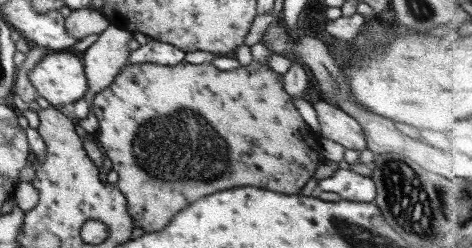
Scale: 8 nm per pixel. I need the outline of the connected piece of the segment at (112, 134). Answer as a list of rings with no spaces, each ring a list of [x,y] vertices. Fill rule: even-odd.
[[[183,60],[175,66],[161,66],[161,64],[155,63],[125,66],[110,86],[95,94],[93,112],[99,121],[96,138],[112,161],[112,169],[119,176],[117,187],[125,195],[127,212],[132,219],[133,228],[141,228],[145,232],[161,230],[167,224],[167,218],[171,218],[175,214],[175,212],[169,212],[169,210],[163,210],[163,208],[171,208],[169,202],[185,200],[187,204],[191,204],[197,198],[201,198],[201,196],[191,196],[191,194],[213,194],[217,190],[229,190],[229,188],[235,188],[235,186],[253,186],[288,195],[301,195],[303,186],[314,176],[315,170],[325,162],[325,158],[322,156],[322,146],[319,138],[299,114],[291,101],[291,96],[283,89],[282,82],[282,75],[268,66],[261,66],[257,61],[253,61],[246,66],[223,71],[213,65],[212,62],[197,63]]]

